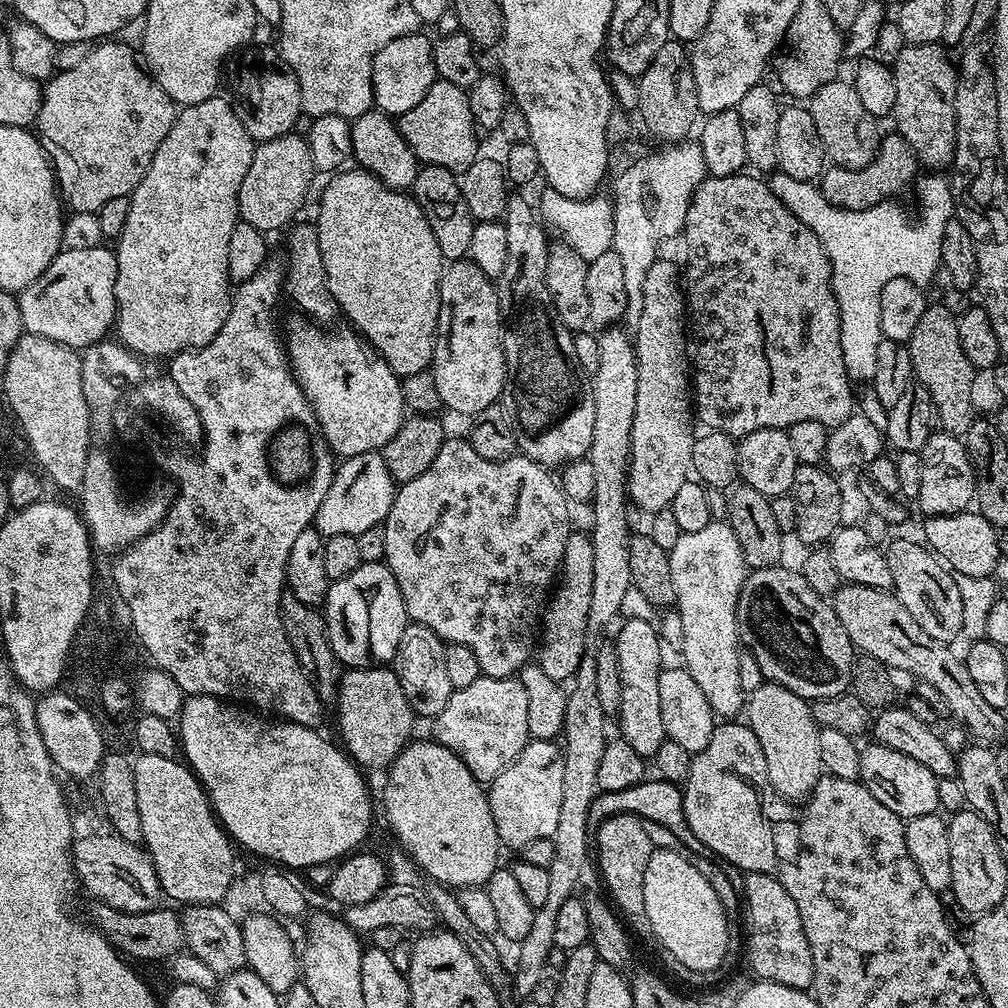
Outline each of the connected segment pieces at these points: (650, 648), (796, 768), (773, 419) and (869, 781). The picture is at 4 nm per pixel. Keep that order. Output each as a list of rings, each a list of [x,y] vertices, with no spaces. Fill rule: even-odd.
[[[625,619],[619,625],[620,633],[614,637],[616,653],[620,659],[620,677],[622,678],[622,702],[620,703],[619,735],[638,754],[645,758],[655,757],[658,746],[664,741],[662,710],[658,706],[658,678],[662,671],[660,664],[661,633],[652,620],[638,621]]]
[[[760,682],[746,700],[746,723],[754,730],[766,758],[768,777],[774,790],[786,800],[803,802],[820,781],[824,760],[820,749],[821,727],[812,716],[809,701],[780,684]]]
[[[759,175],[708,176],[696,188],[686,210],[682,241],[688,247],[688,276],[686,272],[686,316],[690,321],[690,340],[694,345],[694,412],[705,429],[724,432],[739,438],[754,430],[794,426],[794,422],[818,422],[826,429],[842,426],[846,418],[854,415],[852,388],[846,362],[842,362],[840,341],[840,311],[832,289],[832,264],[824,252],[822,242],[772,193],[771,183],[764,184]]]
[[[870,743],[868,749],[864,748],[860,753],[859,781],[864,785],[886,810],[890,810],[895,816],[911,818],[918,815],[930,815],[940,808],[938,798],[938,786],[940,780],[935,774],[916,762],[914,758],[899,753],[898,750],[887,748],[884,744]]]

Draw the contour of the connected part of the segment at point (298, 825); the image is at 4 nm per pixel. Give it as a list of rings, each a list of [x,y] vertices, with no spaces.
[[[189,695],[185,699],[184,708],[178,717],[178,740],[182,745],[182,756],[184,752],[183,759],[195,772],[197,780],[204,785],[204,791],[207,792],[209,801],[229,837],[239,847],[241,844],[242,847],[249,848],[256,856],[277,860],[278,863],[285,864],[284,868],[288,870],[291,870],[290,868],[307,870],[315,864],[331,864],[357,851],[363,845],[360,843],[363,842],[364,835],[367,834],[368,827],[372,824],[372,800],[368,797],[368,788],[364,785],[363,778],[360,777],[362,775],[361,769],[339,747],[336,749],[326,737],[319,736],[319,731],[316,728],[307,728],[301,724],[289,724],[276,718],[265,718],[247,707],[228,703],[232,702],[225,702],[215,696]]]

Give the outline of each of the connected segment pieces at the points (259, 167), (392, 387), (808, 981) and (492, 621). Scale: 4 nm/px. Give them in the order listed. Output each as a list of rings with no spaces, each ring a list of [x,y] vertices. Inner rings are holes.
[[[290,131],[285,136],[261,140],[252,149],[250,170],[242,178],[238,194],[239,219],[250,226],[258,226],[265,234],[273,234],[292,220],[292,215],[304,204],[312,188],[314,169],[307,139]]]
[[[299,318],[288,328],[288,336],[286,332],[286,351],[290,361],[293,376],[300,384],[300,389],[304,391],[304,397],[312,403],[314,414],[320,423],[320,433],[324,435],[324,440],[328,443],[329,448],[337,457],[347,458],[354,454],[366,454],[367,452],[374,452],[383,450],[386,442],[390,442],[390,438],[394,438],[394,434],[398,434],[400,425],[406,419],[406,409],[404,406],[404,399],[402,398],[402,390],[400,389],[401,377],[397,376],[394,370],[390,370],[390,366],[376,353],[375,348],[355,330],[347,330],[348,332],[332,332],[336,330],[325,330],[323,327],[317,326],[315,323],[309,322],[307,319]]]
[[[749,872],[742,885],[742,908],[746,913],[746,956],[747,967],[761,980],[778,982],[791,988],[811,989],[814,978],[814,958],[810,954],[810,942],[806,942],[806,930],[802,930],[802,914],[798,914],[798,906],[790,894],[786,894],[786,886],[772,876],[761,872]]]
[[[448,438],[445,439],[442,450],[438,450],[438,458],[434,458],[434,462],[430,462],[430,466],[422,470],[418,478],[397,487],[396,497],[390,506],[390,514],[382,525],[386,534],[386,554],[383,563],[388,565],[398,582],[398,590],[402,594],[402,602],[408,611],[409,621],[434,630],[438,638],[449,644],[467,646],[474,653],[474,658],[478,658],[481,673],[490,678],[515,677],[520,669],[533,659],[538,621],[541,619],[546,597],[557,579],[558,569],[564,557],[564,544],[570,535],[570,527],[568,528],[570,501],[564,495],[564,489],[558,483],[557,477],[555,480],[548,472],[551,471],[545,465],[534,462],[529,456],[513,454],[504,460],[487,460],[478,454],[478,450],[474,450],[474,446],[468,443],[467,439]]]

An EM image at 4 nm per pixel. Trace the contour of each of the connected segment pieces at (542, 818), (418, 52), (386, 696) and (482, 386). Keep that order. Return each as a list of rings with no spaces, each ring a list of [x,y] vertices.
[[[529,739],[519,758],[491,780],[487,789],[490,814],[494,814],[501,845],[509,844],[513,850],[519,850],[526,842],[554,836],[562,807],[563,764],[564,753],[559,743]]]
[[[413,34],[394,38],[394,42],[386,42],[386,46],[378,50],[372,59],[372,103],[379,111],[398,118],[426,98],[426,90],[430,90],[438,78],[432,46],[433,41],[427,40],[424,34]]]
[[[391,667],[348,668],[340,678],[336,706],[343,747],[361,769],[387,769],[413,739],[414,713],[410,702],[406,702],[406,694],[402,694],[402,682],[398,682]]]
[[[467,258],[451,261],[445,267],[444,275],[440,277],[440,313],[430,371],[434,383],[438,385],[441,405],[465,418],[477,416],[482,410],[497,403],[506,388],[500,294],[493,280],[482,274],[475,262]]]

